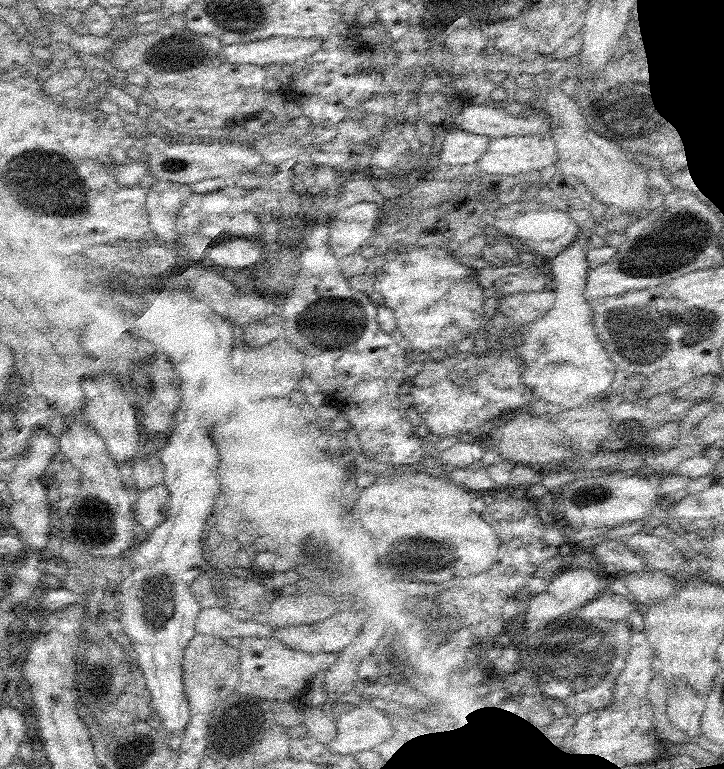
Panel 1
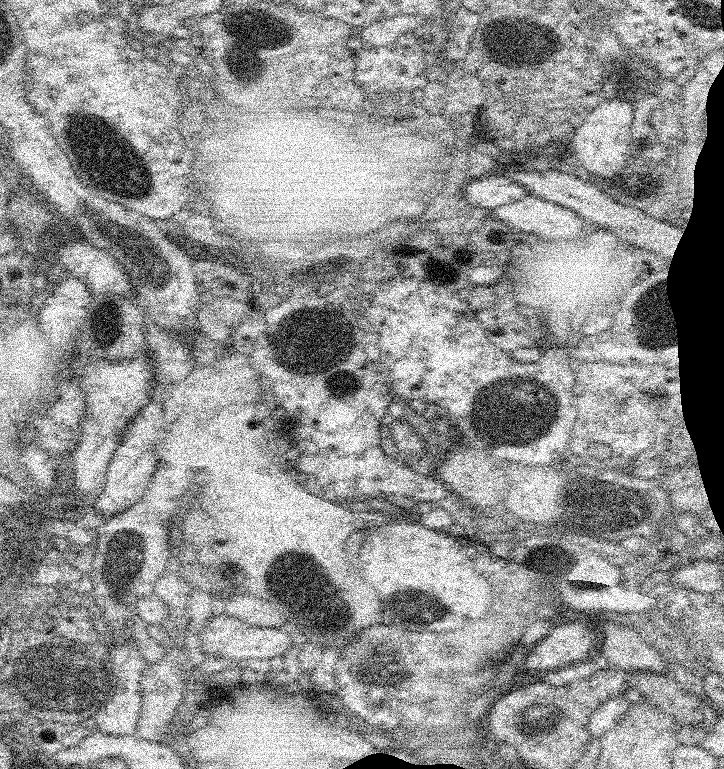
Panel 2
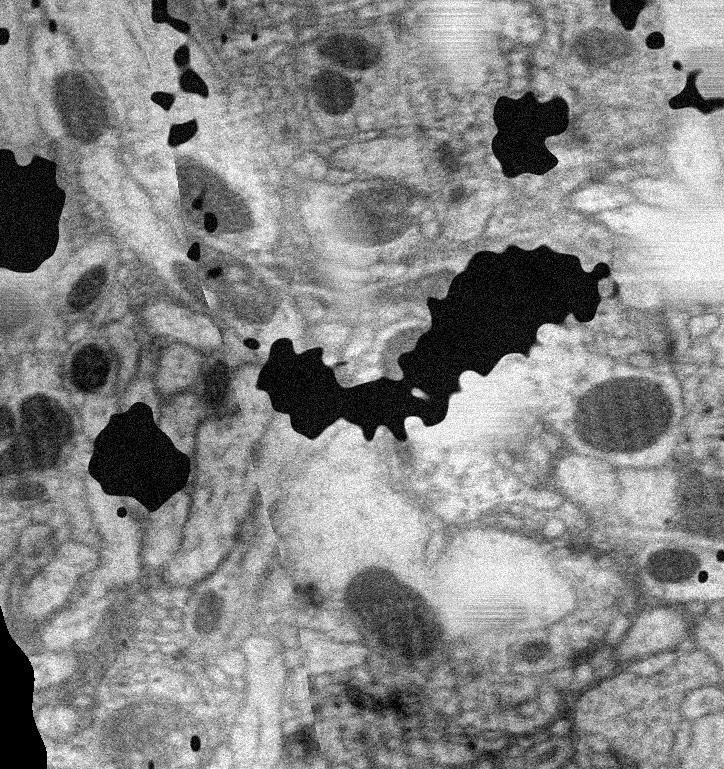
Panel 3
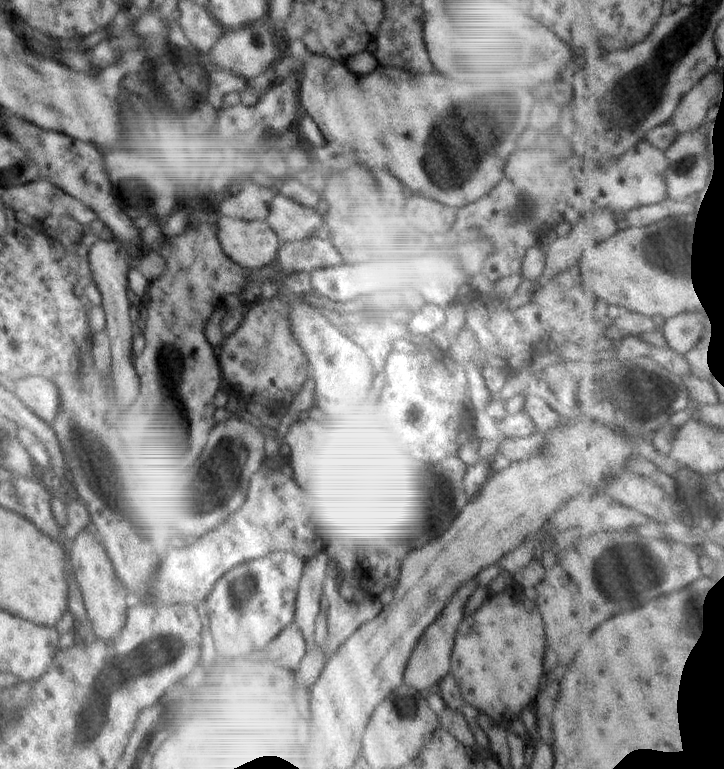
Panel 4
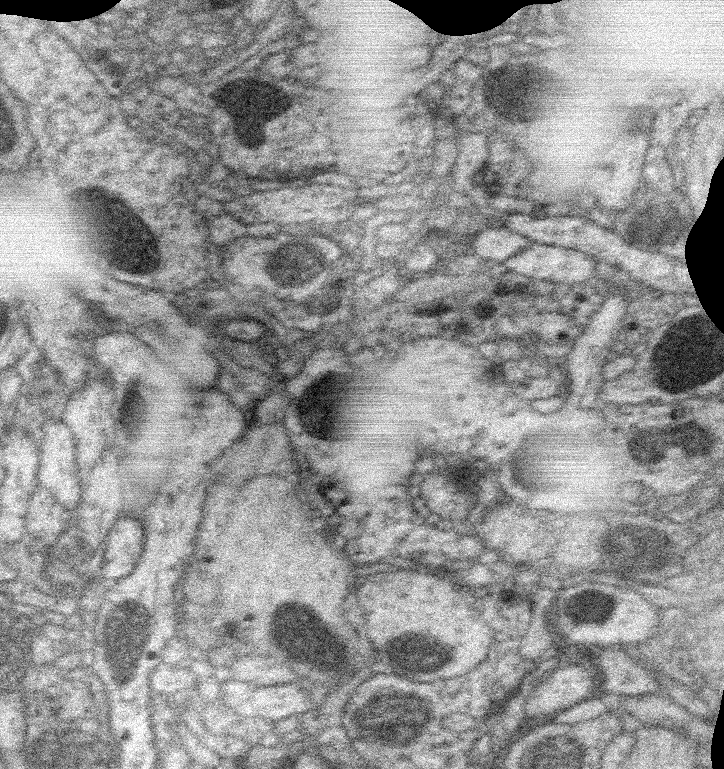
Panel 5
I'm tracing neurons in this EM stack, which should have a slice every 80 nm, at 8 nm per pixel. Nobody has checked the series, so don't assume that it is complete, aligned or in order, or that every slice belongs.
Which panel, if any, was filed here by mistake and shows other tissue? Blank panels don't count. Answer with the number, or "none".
4

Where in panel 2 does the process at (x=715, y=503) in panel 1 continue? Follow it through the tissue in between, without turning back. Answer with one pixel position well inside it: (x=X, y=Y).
(x=703, y=577)

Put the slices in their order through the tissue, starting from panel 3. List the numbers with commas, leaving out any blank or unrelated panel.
3, 2, 5, 1

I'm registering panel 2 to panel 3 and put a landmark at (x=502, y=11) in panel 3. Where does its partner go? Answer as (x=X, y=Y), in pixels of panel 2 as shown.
(x=422, y=1)

